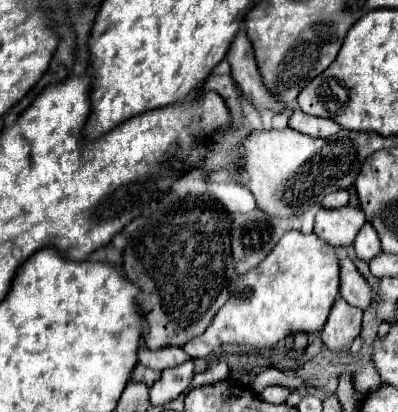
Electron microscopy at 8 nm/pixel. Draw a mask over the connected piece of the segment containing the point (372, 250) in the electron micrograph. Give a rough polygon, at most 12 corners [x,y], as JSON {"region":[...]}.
{"region":[[366,222],[354,248],[362,260],[380,252],[380,240],[372,224]]}

